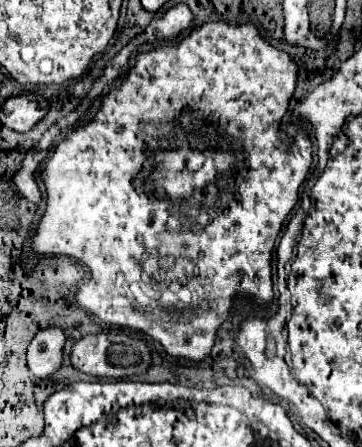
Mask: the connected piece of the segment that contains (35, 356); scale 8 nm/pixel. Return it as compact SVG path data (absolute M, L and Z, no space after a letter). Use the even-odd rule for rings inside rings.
M57 326L39 330L27 348L27 366L33 376L49 378L61 368L65 334Z

